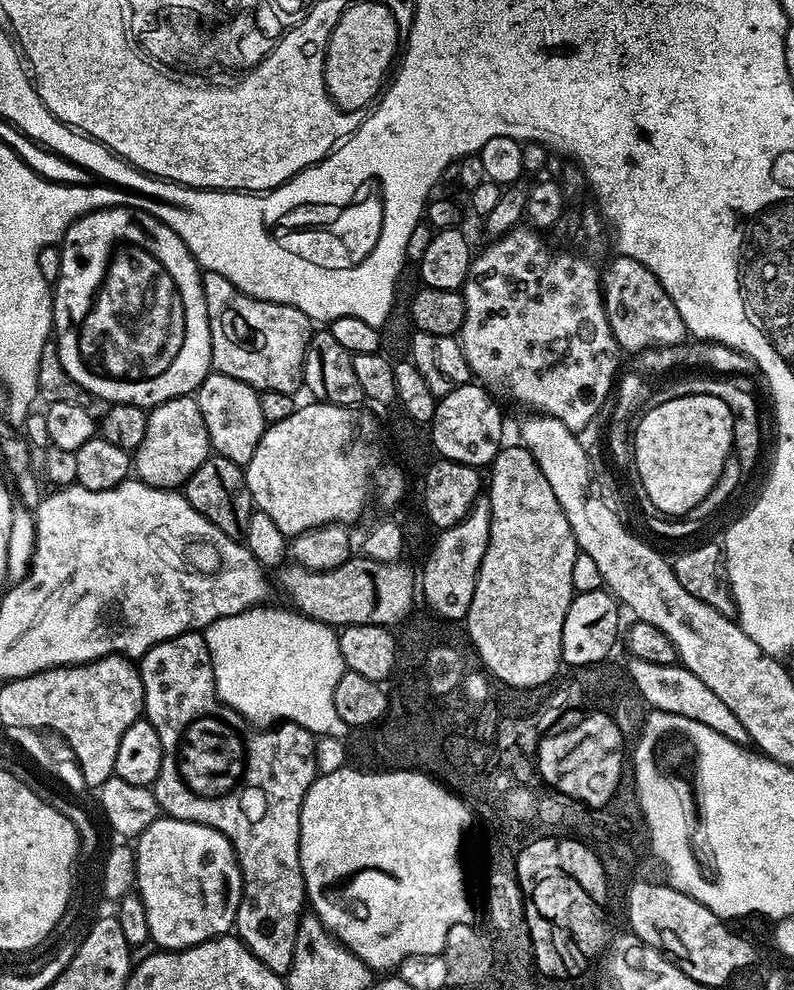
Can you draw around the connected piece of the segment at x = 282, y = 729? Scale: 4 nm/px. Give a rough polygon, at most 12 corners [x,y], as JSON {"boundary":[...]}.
{"boundary":[[187,632],[139,657],[167,815],[221,832],[235,935],[286,974],[317,737],[253,730]]}

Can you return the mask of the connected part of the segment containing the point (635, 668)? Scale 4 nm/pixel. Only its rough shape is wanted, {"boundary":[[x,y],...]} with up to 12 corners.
{"boundary":[[633,657],[642,697],[710,726],[733,744],[749,735],[726,702],[680,663]]}

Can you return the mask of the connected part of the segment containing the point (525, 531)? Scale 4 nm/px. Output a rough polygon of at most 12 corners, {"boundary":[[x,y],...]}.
{"boundary":[[519,443],[486,476],[466,617],[512,688],[562,668],[576,539]]}

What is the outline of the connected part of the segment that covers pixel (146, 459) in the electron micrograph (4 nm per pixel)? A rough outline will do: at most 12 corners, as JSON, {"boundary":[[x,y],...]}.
{"boundary":[[191,396],[148,412],[134,472],[179,489],[210,445]]}

